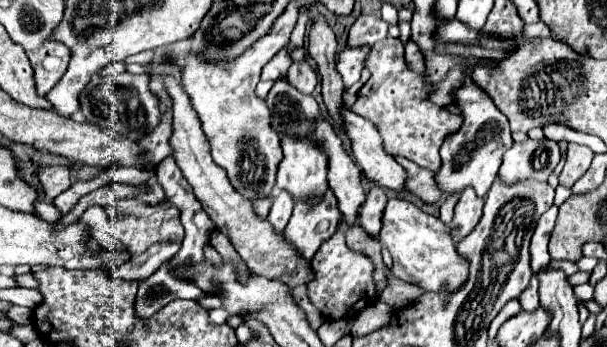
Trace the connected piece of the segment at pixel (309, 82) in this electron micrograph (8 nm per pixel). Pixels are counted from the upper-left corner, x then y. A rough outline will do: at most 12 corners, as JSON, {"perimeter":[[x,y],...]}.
{"perimeter":[[293,62],[285,80],[311,94],[317,74],[309,62]]}

